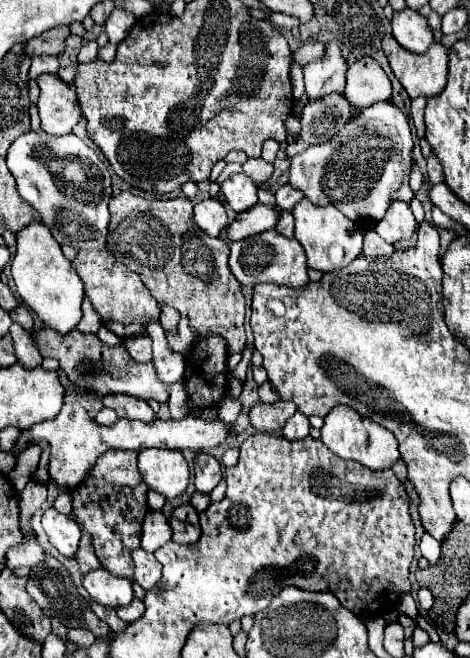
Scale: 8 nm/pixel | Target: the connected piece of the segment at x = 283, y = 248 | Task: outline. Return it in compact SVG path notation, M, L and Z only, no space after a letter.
M276 229L232 243L228 265L240 285L254 287L258 283L276 283L286 287L302 287L308 283L308 273L306 273L308 265L306 265L302 245L296 239L288 239L280 235Z

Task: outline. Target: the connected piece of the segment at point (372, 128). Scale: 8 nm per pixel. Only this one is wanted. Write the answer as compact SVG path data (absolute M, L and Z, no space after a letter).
M380 101L364 109L336 137L324 145L308 147L290 159L288 183L304 193L314 205L336 205L348 219L370 217L380 221L392 193L408 175L412 161L412 137L404 113L390 101Z

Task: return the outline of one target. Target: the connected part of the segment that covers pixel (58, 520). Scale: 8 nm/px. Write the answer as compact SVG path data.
M48 509L42 515L42 527L50 539L50 543L64 555L74 557L78 551L80 529L70 515L62 515L56 509Z

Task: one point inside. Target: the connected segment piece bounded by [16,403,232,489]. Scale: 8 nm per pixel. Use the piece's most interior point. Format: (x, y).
(77, 441)

